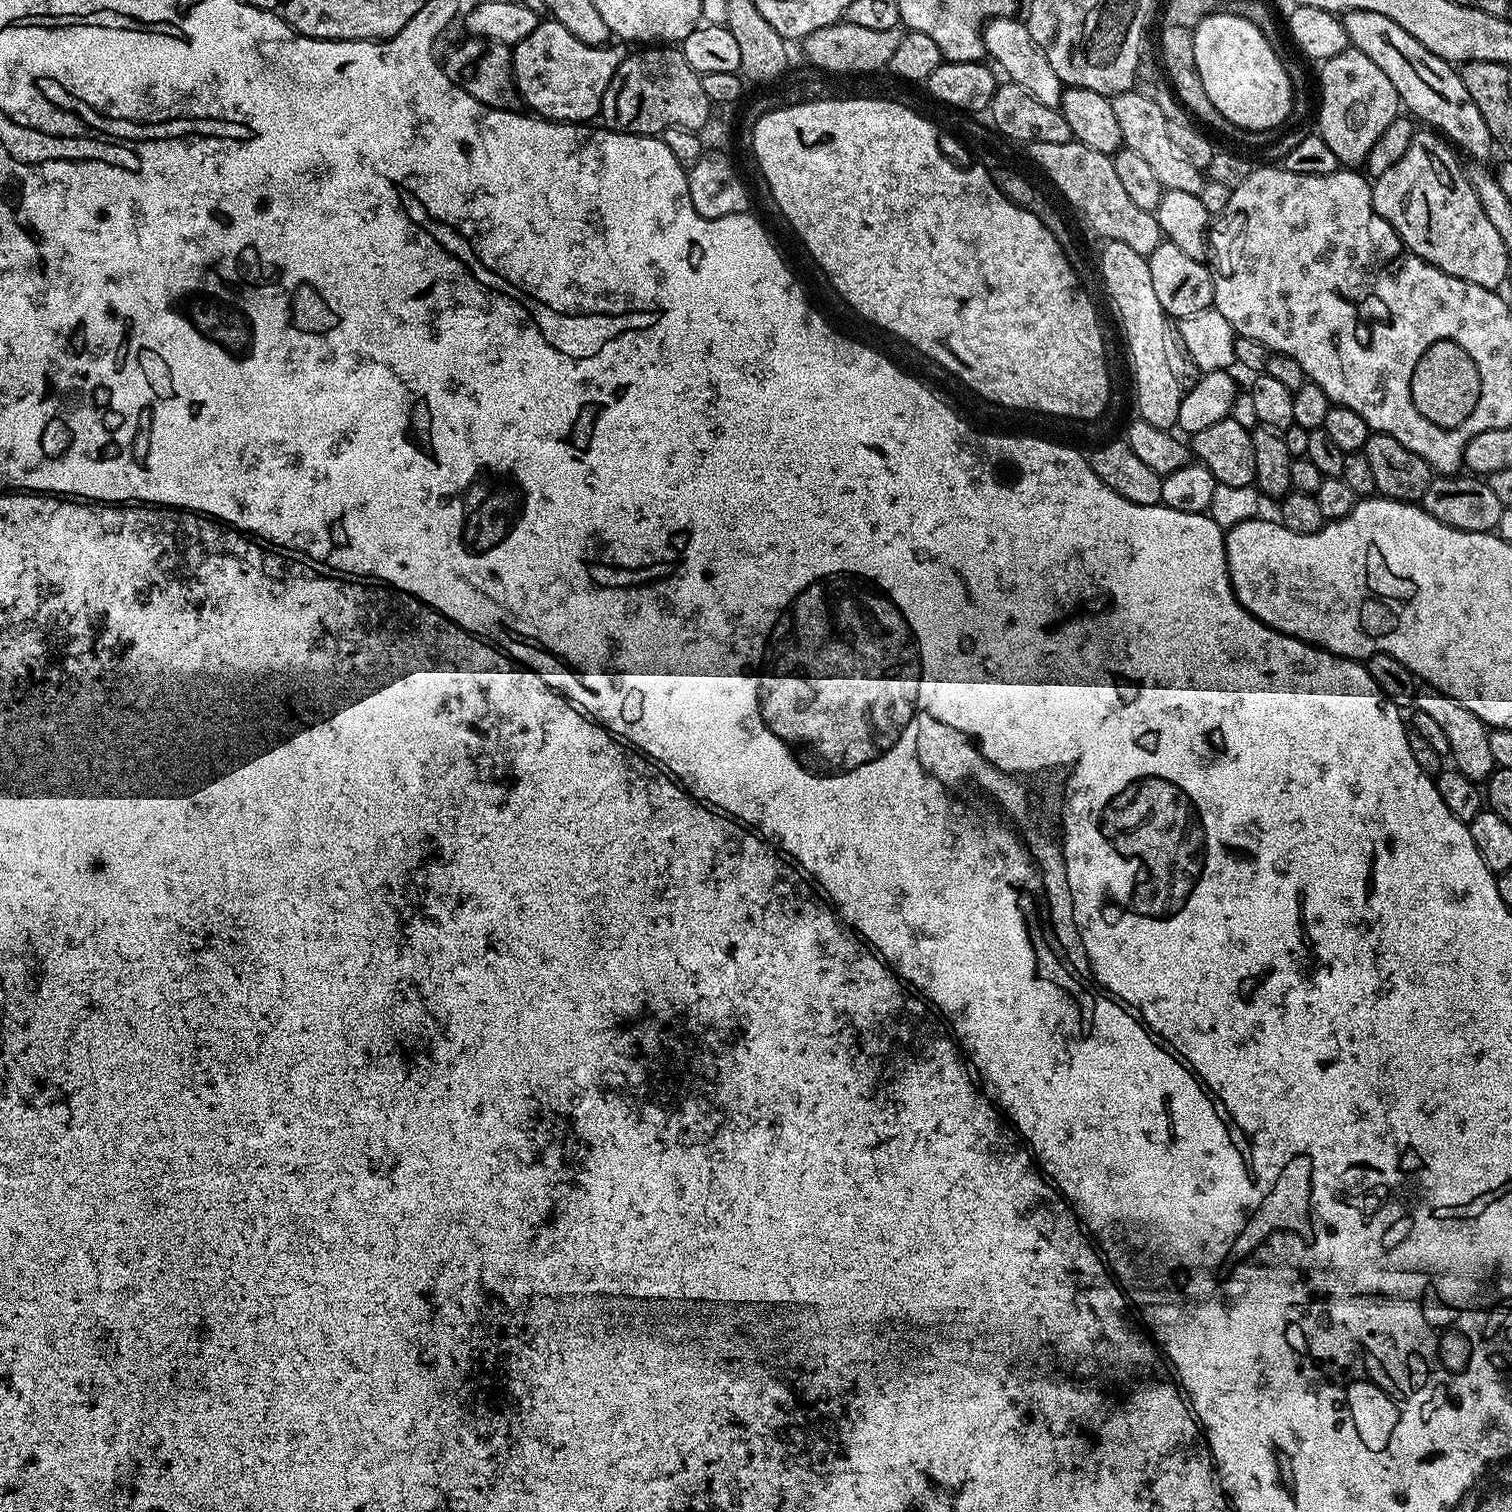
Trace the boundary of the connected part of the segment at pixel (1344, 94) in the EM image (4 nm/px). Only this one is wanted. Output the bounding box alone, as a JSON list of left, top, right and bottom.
[1318,46,1402,165]

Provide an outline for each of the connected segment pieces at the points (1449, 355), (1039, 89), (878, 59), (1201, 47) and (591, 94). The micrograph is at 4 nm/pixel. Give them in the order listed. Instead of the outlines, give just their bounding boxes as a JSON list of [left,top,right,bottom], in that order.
[[1410,340,1481,429],[982,16,1066,108],[803,22,902,76],[1191,12,1294,131],[512,18,625,124]]

